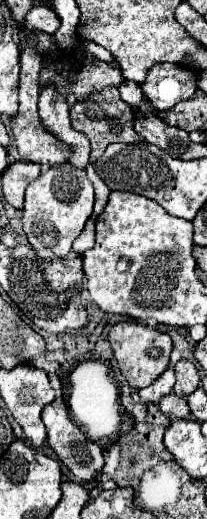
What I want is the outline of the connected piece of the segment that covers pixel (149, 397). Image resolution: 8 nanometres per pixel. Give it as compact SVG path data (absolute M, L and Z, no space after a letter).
M168 367L154 383L150 383L144 389L140 389L140 399L144 403L156 403L156 401L160 401L160 397L164 397L164 395L168 395L168 391L172 391L174 379L176 379L174 377L174 367Z

